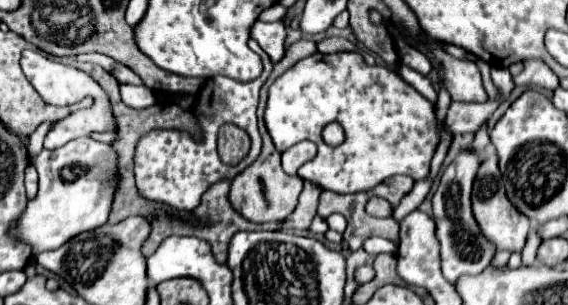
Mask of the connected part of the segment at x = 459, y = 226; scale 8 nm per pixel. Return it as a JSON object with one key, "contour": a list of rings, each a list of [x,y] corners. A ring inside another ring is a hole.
{"contour":[[[470,147],[462,149],[454,161],[442,171],[440,185],[432,197],[434,205],[434,221],[436,221],[436,235],[440,241],[440,253],[442,253],[442,273],[444,277],[454,285],[462,275],[478,275],[482,273],[494,255],[494,245],[482,239],[482,233],[478,231],[478,225],[472,217],[470,207],[470,193],[472,183],[478,173],[478,167],[482,165],[482,159],[478,153],[474,153]]]}

